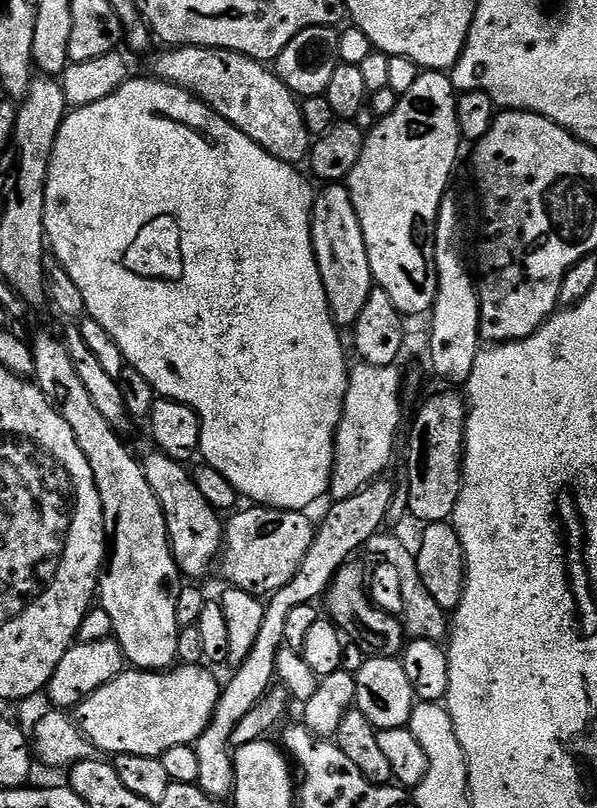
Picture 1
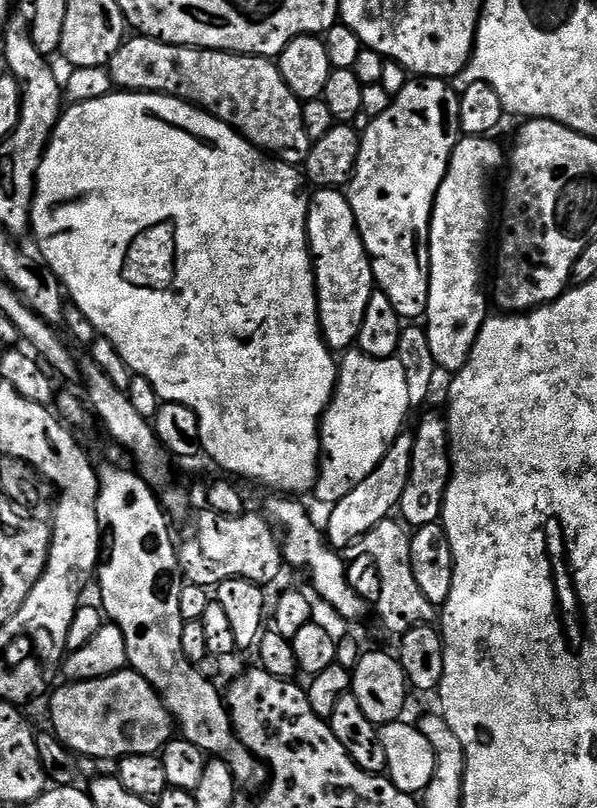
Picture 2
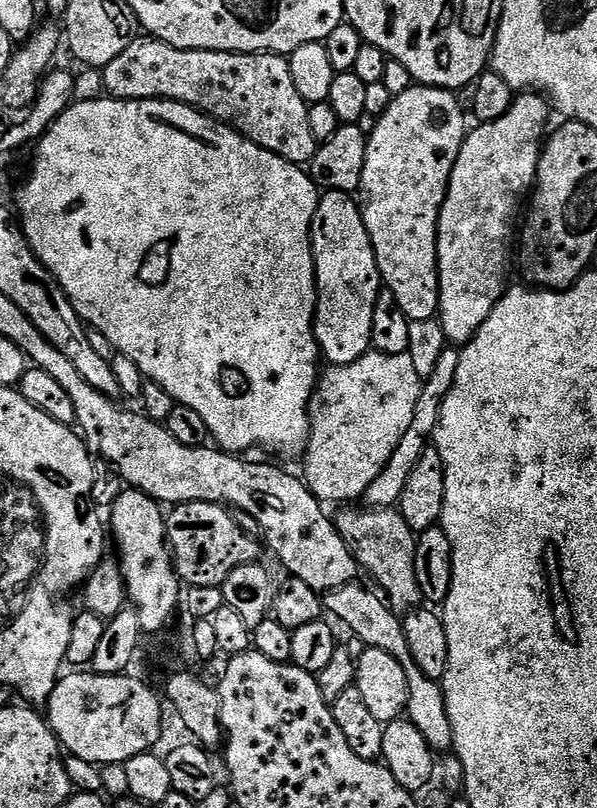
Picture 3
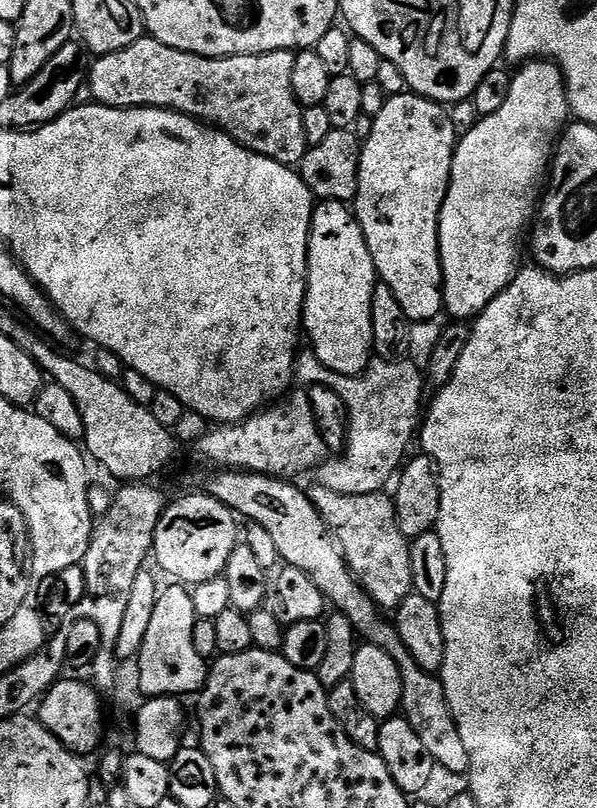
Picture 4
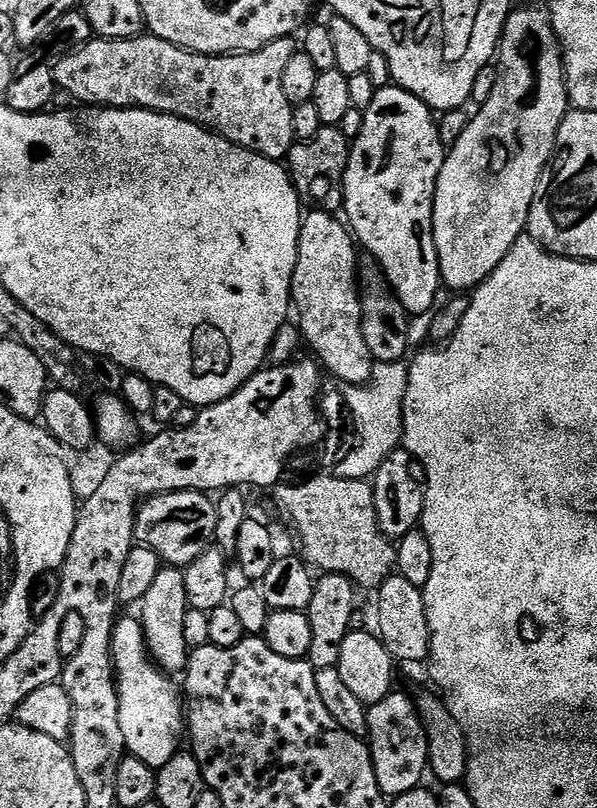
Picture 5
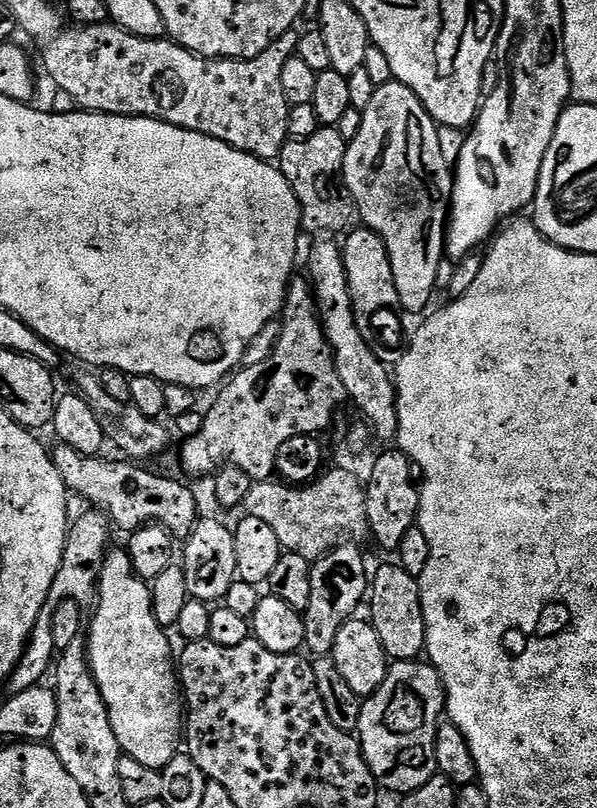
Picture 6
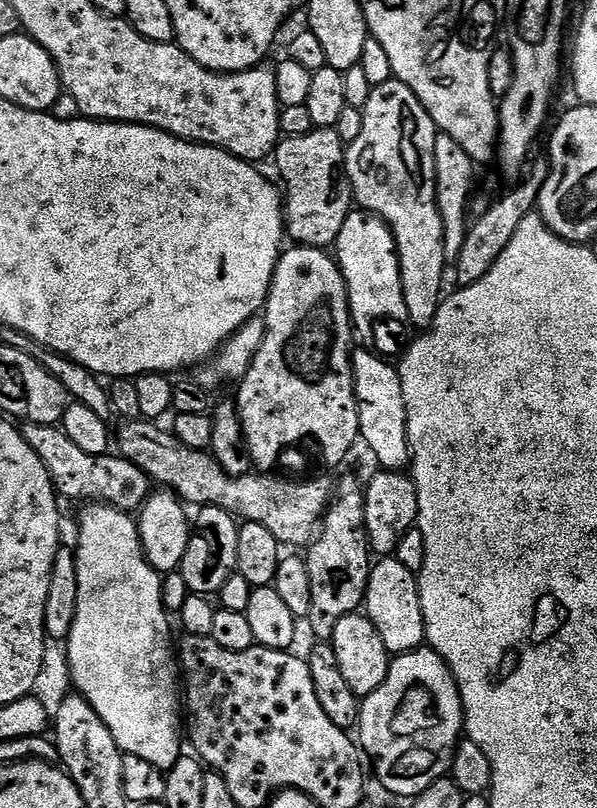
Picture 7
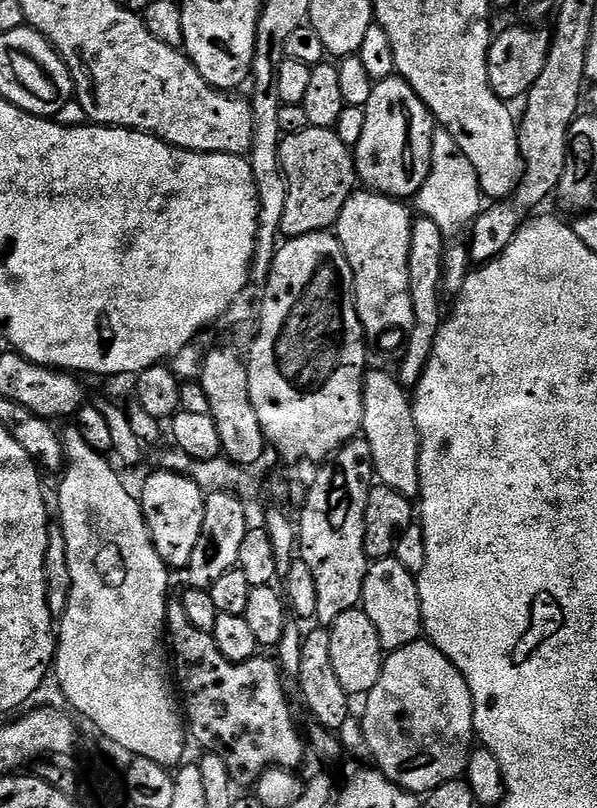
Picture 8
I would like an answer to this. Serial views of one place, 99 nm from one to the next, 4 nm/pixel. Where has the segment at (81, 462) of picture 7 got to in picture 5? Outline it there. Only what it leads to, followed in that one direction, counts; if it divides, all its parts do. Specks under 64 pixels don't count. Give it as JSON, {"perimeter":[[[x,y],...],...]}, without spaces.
{"perimeter":[[[168,492],[165,496],[154,496],[147,501],[148,508],[139,513],[138,536],[147,547],[153,548],[165,565],[181,570],[195,565],[201,555],[213,547],[219,530],[219,507],[214,503],[211,495],[202,492]]]}

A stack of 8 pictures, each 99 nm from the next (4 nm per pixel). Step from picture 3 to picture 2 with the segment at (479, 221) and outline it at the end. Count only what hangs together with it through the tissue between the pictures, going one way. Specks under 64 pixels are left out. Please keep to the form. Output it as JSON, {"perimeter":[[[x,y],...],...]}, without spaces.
{"perimeter":[[[464,136],[456,143],[446,178],[436,195],[430,230],[430,302],[426,313],[426,331],[430,350],[437,369],[455,374],[462,371],[478,334],[489,318],[490,296],[484,293],[484,243],[488,240],[488,223],[492,220],[492,208],[488,205],[488,179],[506,164],[506,152],[486,136]]]}

